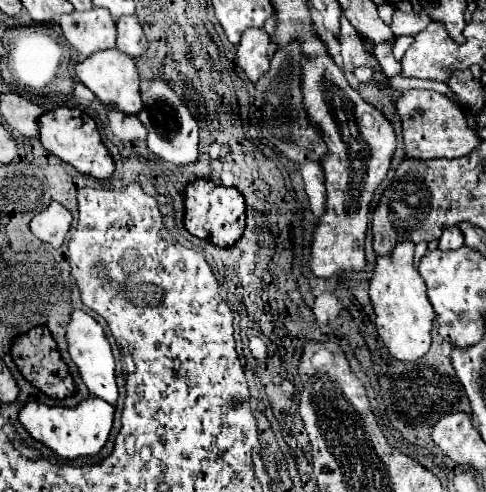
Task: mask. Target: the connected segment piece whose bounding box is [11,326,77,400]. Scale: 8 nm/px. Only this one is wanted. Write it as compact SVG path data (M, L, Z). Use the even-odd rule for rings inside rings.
M37 326L33 328L31 332L19 336L13 340L13 346L11 346L11 354L13 354L13 362L17 364L19 372L37 388L41 390L43 394L47 394L49 398L67 398L67 396L73 396L77 394L77 386L69 374L69 368L67 364L63 362L61 354L57 352L57 344L49 332L47 326ZM55 372L59 376L55 376Z

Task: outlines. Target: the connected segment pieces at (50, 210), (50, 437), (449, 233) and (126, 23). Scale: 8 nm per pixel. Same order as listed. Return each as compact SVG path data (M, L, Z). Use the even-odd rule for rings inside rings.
M51 202L41 214L31 220L29 226L39 240L51 244L53 248L59 248L65 242L71 226L71 212L59 202Z
M87 398L75 408L59 408L59 406L45 406L41 402L29 402L19 412L21 424L27 432L51 448L55 454L63 458L81 458L81 456L95 456L105 446L111 426L113 426L115 406L107 404L101 398Z
M457 226L445 228L445 232L439 238L439 248L441 250L449 250L449 248L461 248L463 246L463 236L459 232Z
M121 16L117 20L117 48L131 58L139 58L149 50L143 26L137 16Z

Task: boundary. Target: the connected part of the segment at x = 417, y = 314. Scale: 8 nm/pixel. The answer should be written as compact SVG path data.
M409 240L395 244L389 256L377 254L373 278L369 282L369 296L377 314L375 320L377 332L389 354L403 362L419 360L421 356L427 354L431 346L431 328L435 318L435 312L425 294L425 282L415 270L413 254L415 254L415 244L409 244Z

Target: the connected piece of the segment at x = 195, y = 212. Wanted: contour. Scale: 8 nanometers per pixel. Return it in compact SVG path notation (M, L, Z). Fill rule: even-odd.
M193 180L187 186L187 200L185 200L185 228L197 236L203 238L215 246L231 248L245 230L245 200L235 188L215 186L209 180Z

